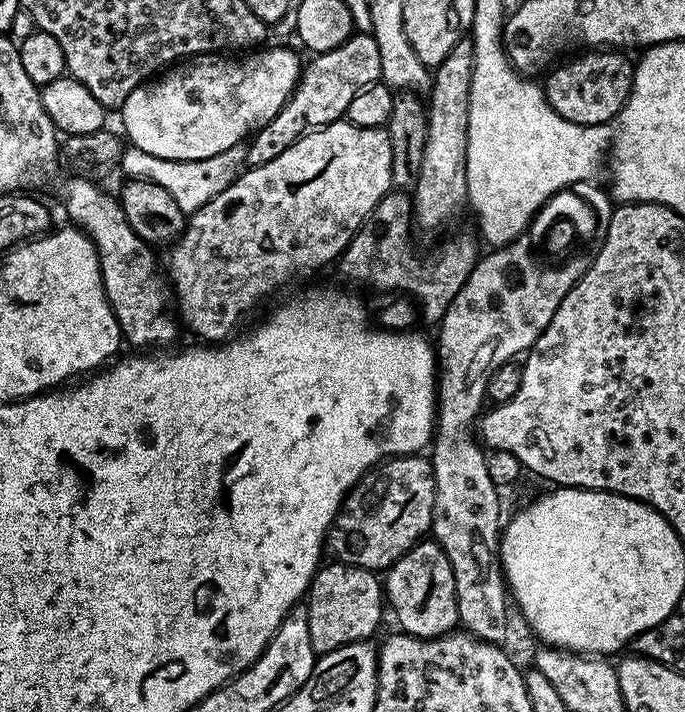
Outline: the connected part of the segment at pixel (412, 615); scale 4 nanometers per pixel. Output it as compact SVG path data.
M435 539L421 540L405 556L395 560L383 577L382 592L387 607L389 604L396 611L401 633L420 640L435 640L438 636L449 635L460 624L454 570L450 566L450 558L446 558Z

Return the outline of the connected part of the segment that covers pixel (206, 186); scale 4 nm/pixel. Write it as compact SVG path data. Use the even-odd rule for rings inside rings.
M244 142L235 144L229 150L224 150L222 154L196 160L162 159L129 145L124 149L119 167L126 174L125 177L148 180L162 186L164 190L169 191L174 202L178 204L178 208L189 216L198 211L206 202L224 192L226 186L235 184L235 180L247 163L247 158L248 144Z

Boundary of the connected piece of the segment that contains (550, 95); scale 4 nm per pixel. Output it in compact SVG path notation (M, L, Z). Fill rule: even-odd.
M605 47L603 50L584 50L581 56L568 60L565 64L557 63L551 69L548 81L543 81L544 96L548 99L548 105L562 118L579 124L607 124L615 120L616 115L622 110L626 98L632 89L633 61L627 60L623 51Z

